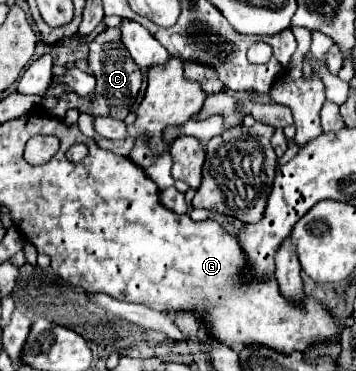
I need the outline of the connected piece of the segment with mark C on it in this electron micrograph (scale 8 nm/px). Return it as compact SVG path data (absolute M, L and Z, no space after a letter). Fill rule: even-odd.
M105 28L91 44L89 44L89 66L97 78L97 88L89 96L77 96L75 92L65 92L59 96L57 108L49 110L51 116L57 116L63 120L65 112L69 108L77 108L81 112L93 114L93 116L111 116L111 118L127 118L131 112L131 106L137 98L137 92L141 88L141 70L139 66L127 56L127 48L121 44L121 32L119 28Z

